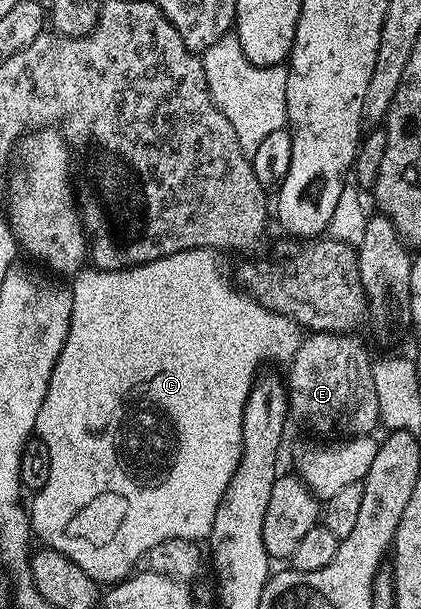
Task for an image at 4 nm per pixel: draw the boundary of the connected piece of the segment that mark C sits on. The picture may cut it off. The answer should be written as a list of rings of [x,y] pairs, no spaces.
[[[193,248],[119,272],[83,270],[73,277],[72,318],[68,338],[52,370],[48,394],[44,398],[44,406],[40,406],[34,427],[37,439],[42,440],[48,450],[48,486],[36,493],[31,504],[29,501],[28,511],[33,535],[37,539],[39,536],[45,547],[72,558],[72,562],[76,562],[76,566],[80,566],[80,570],[98,581],[99,585],[113,586],[125,580],[139,567],[144,553],[152,550],[152,546],[160,546],[160,542],[168,542],[168,538],[202,542],[209,537],[220,498],[224,498],[224,490],[228,490],[228,482],[232,482],[232,474],[236,474],[236,466],[242,457],[244,406],[250,388],[259,375],[258,367],[262,360],[290,362],[297,354],[299,325],[279,312],[270,312],[260,306],[245,291],[237,287],[229,288],[214,256],[217,255],[213,251]]]

